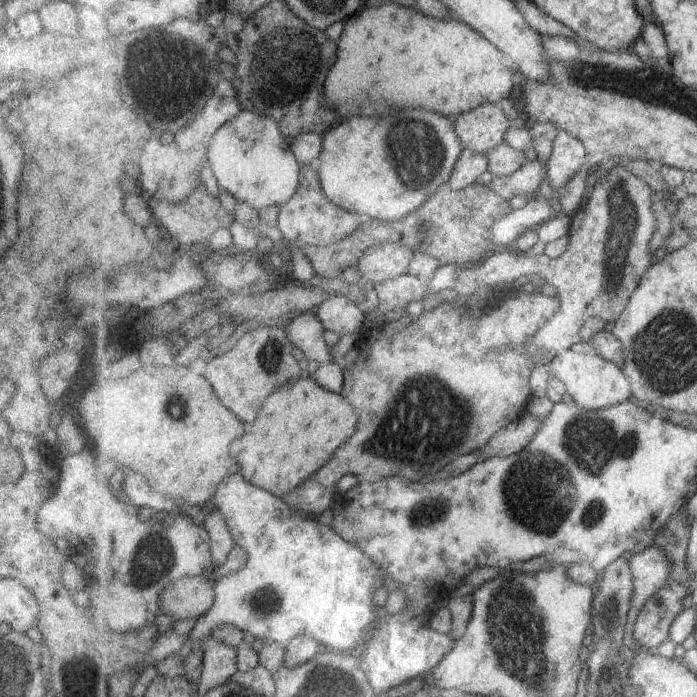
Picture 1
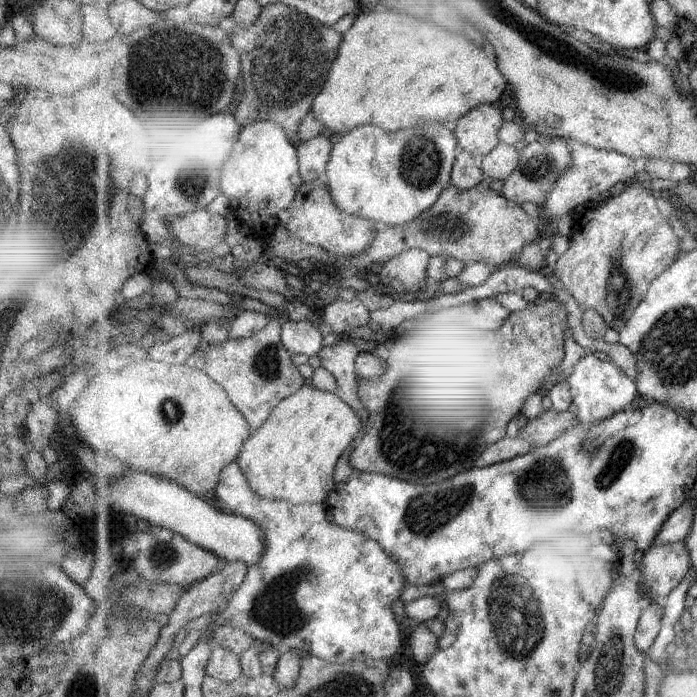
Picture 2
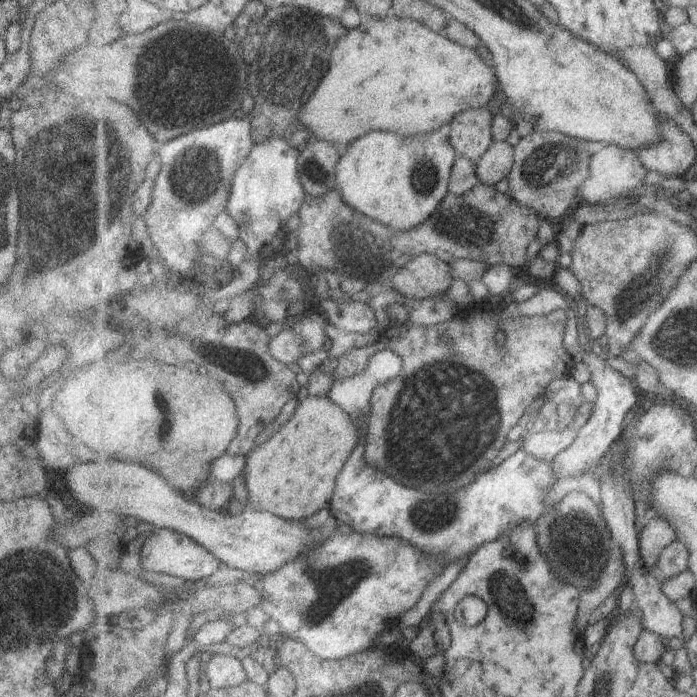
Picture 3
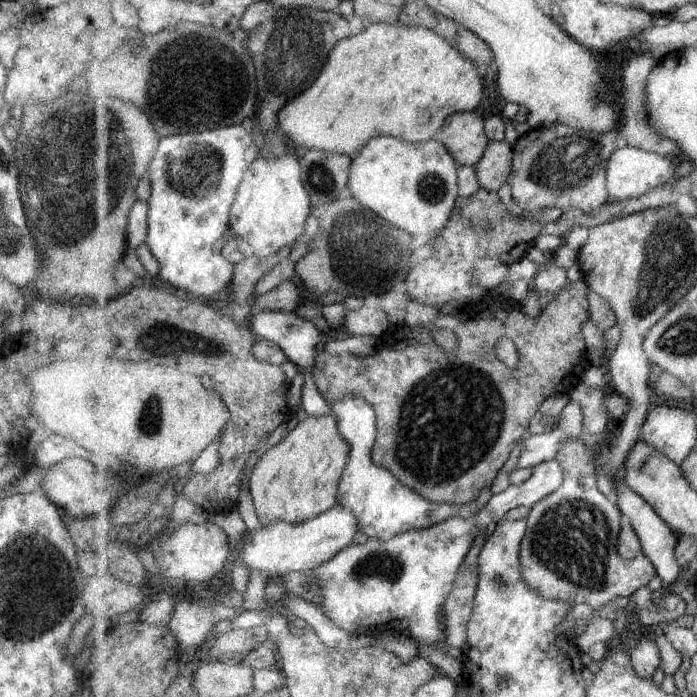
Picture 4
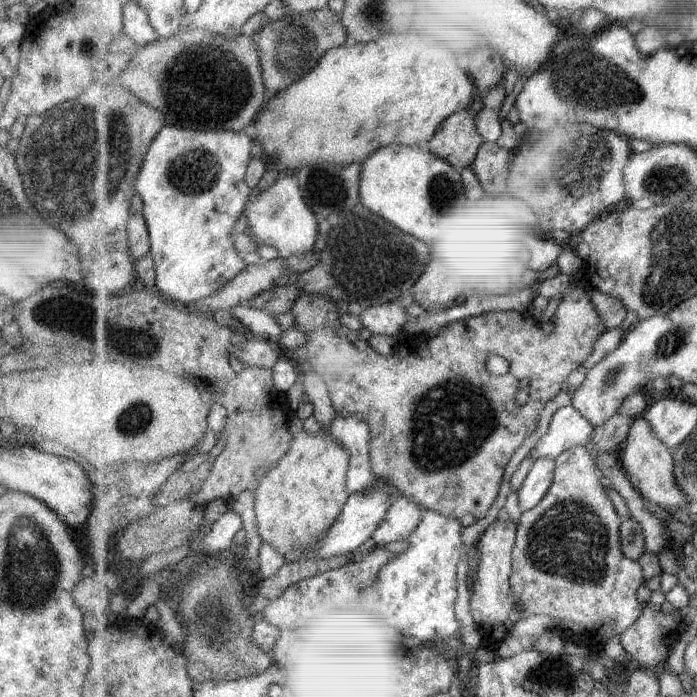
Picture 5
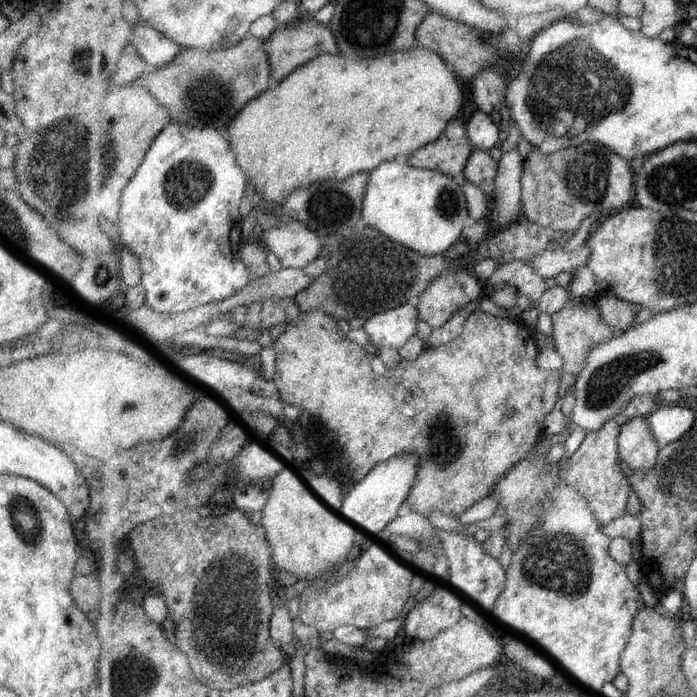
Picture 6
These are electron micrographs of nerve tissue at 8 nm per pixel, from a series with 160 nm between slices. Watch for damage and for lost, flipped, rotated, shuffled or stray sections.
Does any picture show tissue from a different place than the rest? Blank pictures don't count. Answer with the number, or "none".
none

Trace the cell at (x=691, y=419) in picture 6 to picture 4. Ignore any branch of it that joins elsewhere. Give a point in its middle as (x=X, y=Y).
(x=673, y=431)

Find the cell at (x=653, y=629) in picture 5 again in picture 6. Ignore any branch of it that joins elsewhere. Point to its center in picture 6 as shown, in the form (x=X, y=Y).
(x=653, y=660)

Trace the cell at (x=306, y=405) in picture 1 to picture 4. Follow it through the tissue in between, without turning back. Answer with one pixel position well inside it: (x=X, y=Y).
(x=299, y=479)

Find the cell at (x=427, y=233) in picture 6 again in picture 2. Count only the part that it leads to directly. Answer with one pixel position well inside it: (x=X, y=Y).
(x=390, y=178)

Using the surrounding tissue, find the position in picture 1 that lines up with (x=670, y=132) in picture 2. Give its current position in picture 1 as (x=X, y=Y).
(x=670, y=132)

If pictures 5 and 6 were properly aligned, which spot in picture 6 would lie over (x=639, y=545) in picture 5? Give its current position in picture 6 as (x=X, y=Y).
(x=631, y=556)

